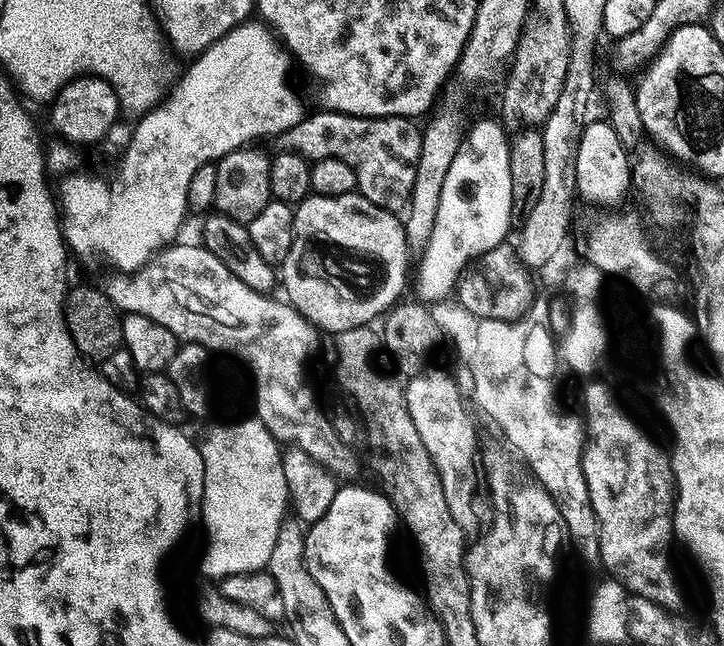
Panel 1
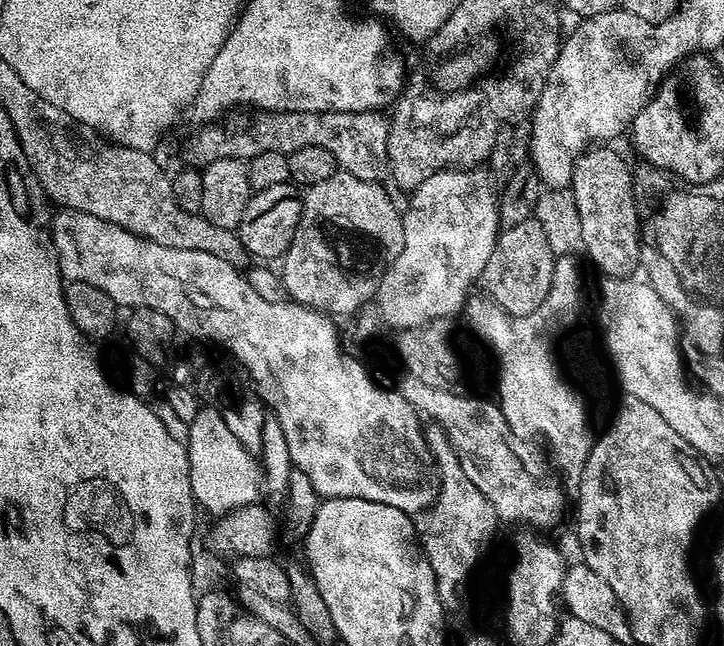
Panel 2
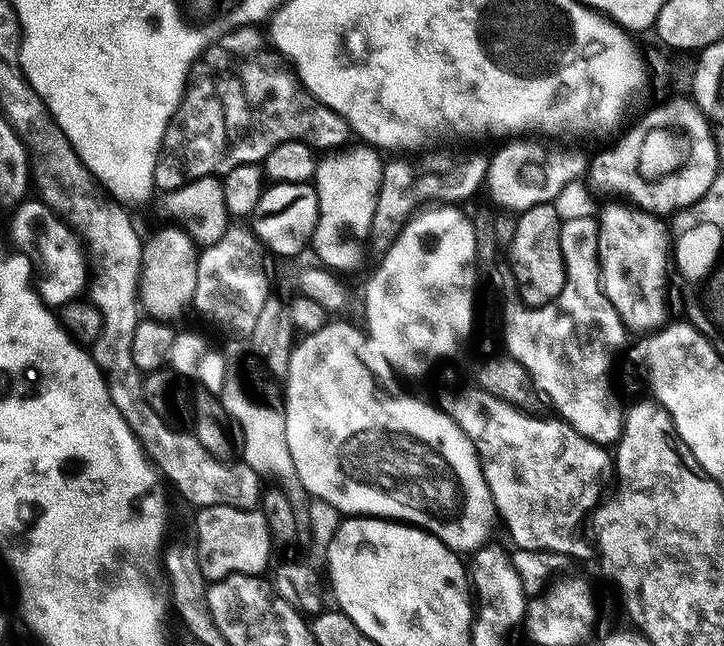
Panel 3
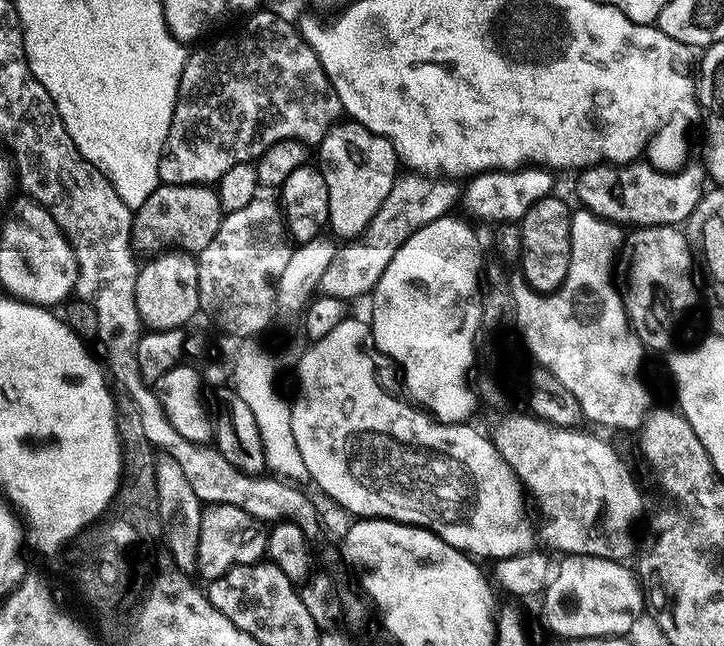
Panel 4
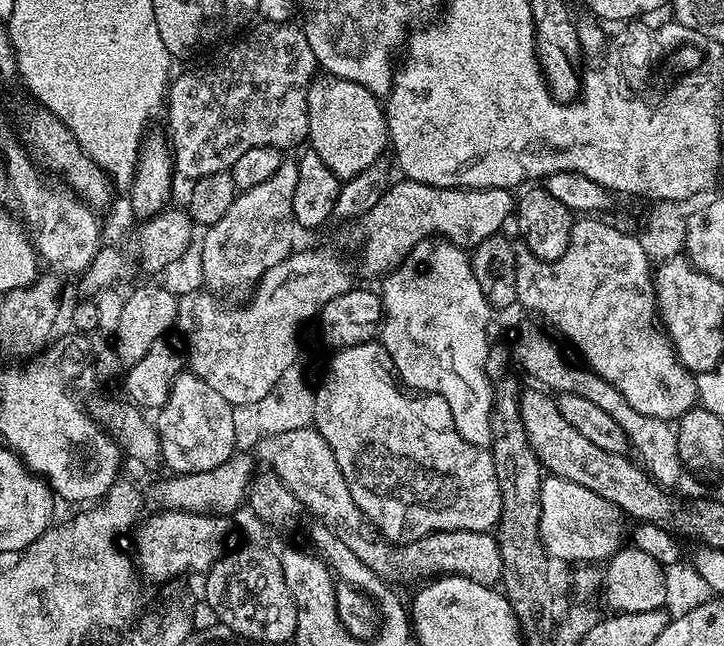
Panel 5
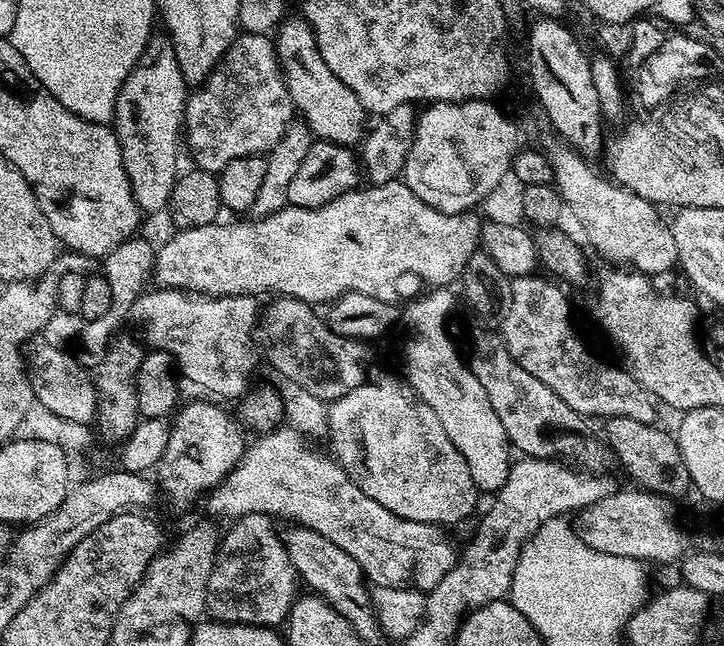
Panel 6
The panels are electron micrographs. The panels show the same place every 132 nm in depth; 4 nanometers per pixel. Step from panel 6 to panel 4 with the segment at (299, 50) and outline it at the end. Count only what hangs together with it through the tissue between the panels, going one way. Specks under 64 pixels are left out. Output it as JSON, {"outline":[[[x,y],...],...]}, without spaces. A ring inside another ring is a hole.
{"outline":[[[348,118],[333,124],[318,145],[318,152],[318,167],[322,178],[326,178],[326,190],[330,194],[327,227],[346,236],[342,238],[359,237],[397,180],[398,161],[394,146],[385,136],[374,134],[366,126]]]}

